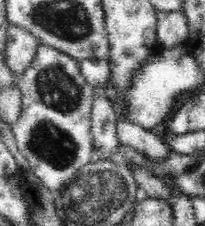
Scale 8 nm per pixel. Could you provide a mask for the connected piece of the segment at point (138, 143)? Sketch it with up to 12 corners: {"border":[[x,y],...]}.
{"border":[[118,114],[120,144],[154,163],[171,151],[157,130]]}

